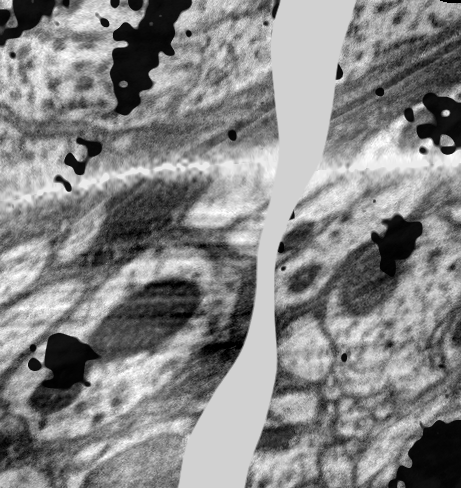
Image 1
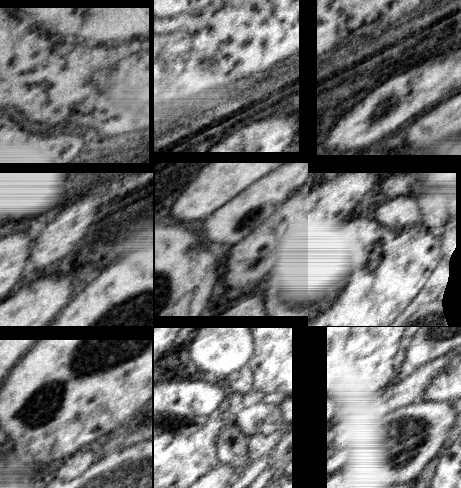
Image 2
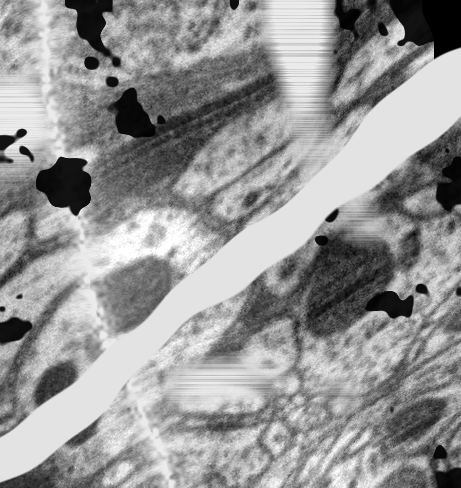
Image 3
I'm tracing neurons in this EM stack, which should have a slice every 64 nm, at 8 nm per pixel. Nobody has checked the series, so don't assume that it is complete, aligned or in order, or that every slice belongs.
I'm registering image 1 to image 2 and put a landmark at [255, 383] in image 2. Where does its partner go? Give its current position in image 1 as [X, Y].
[340, 389]

